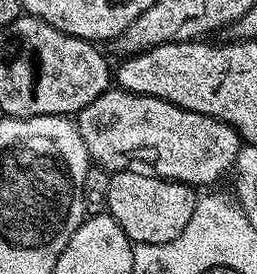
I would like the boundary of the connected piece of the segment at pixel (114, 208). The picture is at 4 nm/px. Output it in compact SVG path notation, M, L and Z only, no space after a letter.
M128 170L111 176L105 208L135 244L160 244L173 242L185 230L189 218L193 218L196 199L197 192L192 185L160 180L143 170Z

